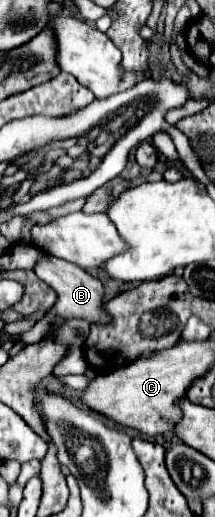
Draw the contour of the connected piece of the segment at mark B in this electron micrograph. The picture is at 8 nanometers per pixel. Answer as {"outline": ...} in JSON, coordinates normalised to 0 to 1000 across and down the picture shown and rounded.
{"outline":[[[195,489],[195,497],[177,501],[177,509],[158,513],[158,528],[205,540],[260,567],[270,567],[270,582],[260,590],[233,598],[200,617],[172,623],[135,640],[88,648],[121,665],[153,665],[186,660],[214,644],[219,636],[242,629],[242,617],[256,613],[363,613],[363,617],[400,617],[419,625],[502,625],[502,609],[474,602],[474,547],[465,540],[447,540],[437,532],[419,532],[409,524],[372,520],[363,513],[335,513],[316,505],[288,505],[270,497],[242,497],[223,489]]]}

